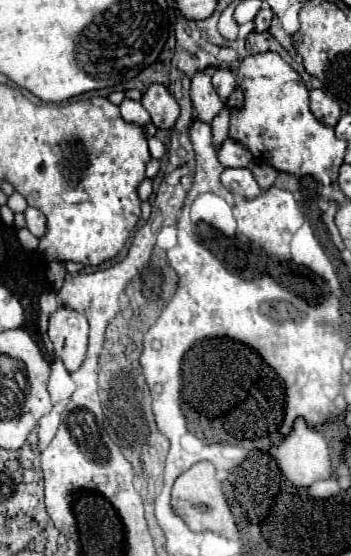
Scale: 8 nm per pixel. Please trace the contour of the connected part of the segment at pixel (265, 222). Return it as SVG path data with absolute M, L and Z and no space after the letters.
M272 186L268 192L262 192L258 198L238 198L238 202L228 202L234 218L238 222L238 232L256 240L270 256L290 258L290 240L294 232L300 228L300 206L296 202L282 202L280 190Z

